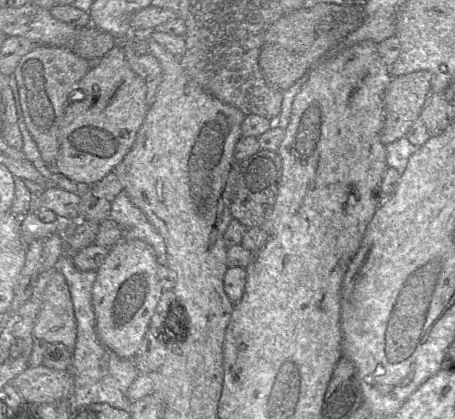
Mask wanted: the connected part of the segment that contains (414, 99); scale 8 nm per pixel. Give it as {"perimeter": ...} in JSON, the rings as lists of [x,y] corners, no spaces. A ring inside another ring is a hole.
{"perimeter":[[[418,71],[392,78],[384,93],[381,142],[387,146],[406,136],[431,94],[430,73]]]}

